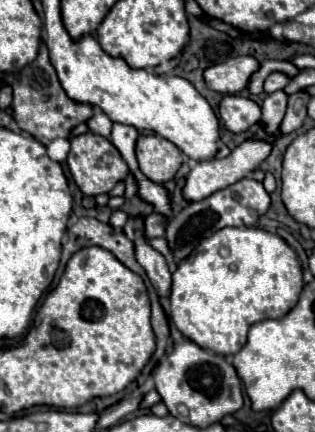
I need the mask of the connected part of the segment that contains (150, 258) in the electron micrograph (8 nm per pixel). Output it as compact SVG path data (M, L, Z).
M142 218L134 220L134 230L136 230L136 260L146 270L158 298L168 298L172 288L172 274L168 270L166 258L146 242L142 232Z

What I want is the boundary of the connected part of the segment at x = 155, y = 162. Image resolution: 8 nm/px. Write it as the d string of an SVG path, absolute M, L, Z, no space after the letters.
M158 134L138 136L136 158L142 174L158 184L172 180L178 168L182 166L182 152Z

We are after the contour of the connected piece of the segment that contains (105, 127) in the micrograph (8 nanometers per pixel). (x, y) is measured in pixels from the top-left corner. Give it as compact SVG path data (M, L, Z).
M98 112L98 114L94 114L94 116L88 120L88 126L90 126L90 130L92 130L94 134L102 134L104 138L108 138L108 136L110 136L112 122L108 120L108 116L106 116L106 114Z

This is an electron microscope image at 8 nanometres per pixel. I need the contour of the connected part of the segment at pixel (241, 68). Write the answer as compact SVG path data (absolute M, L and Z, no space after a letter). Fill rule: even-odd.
M236 56L222 64L214 64L204 72L206 86L220 94L236 94L248 88L252 74L260 68L254 56Z

